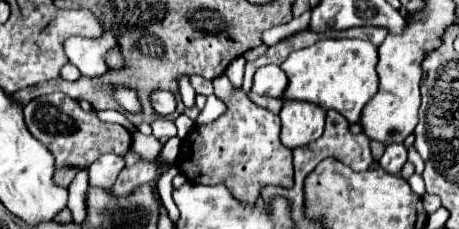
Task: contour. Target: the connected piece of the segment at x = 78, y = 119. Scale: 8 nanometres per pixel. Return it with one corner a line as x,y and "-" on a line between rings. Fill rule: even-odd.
63,92
43,94
37,96
27,104
29,132
41,140
51,154
55,156
55,168
87,168
91,162
95,162
103,152
113,152
117,156
125,156
131,148
131,134
121,124
107,124
99,122
91,114
83,112
83,108
77,104
77,100
65,96
-
47,114
51,114
51,126
47,120

